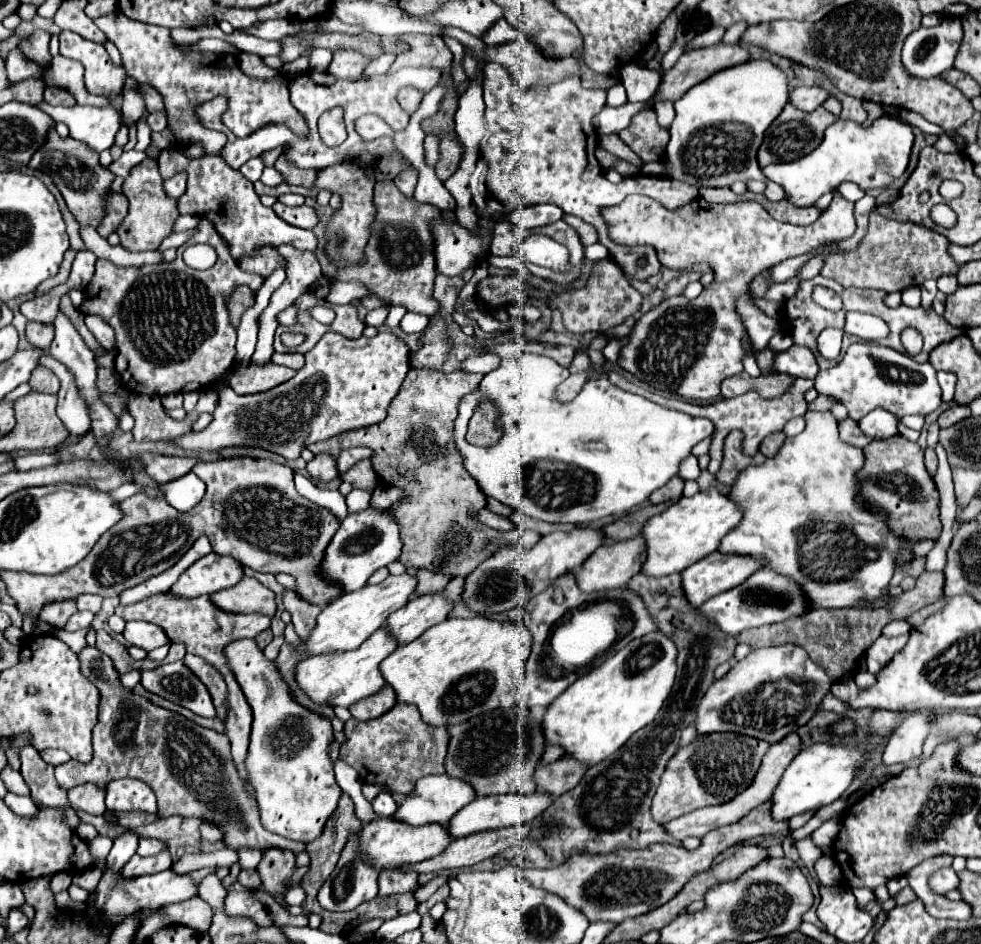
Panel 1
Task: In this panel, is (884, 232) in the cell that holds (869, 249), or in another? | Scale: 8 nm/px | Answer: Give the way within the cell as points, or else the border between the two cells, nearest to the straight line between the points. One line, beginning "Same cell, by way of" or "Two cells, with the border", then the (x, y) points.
Same cell, by way of (875, 240)

